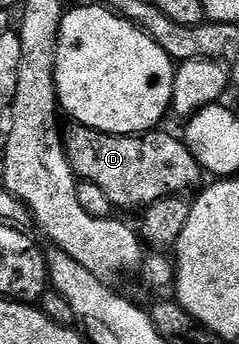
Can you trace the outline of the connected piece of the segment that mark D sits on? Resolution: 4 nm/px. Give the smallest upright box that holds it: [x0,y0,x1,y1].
[63,122,203,209]

